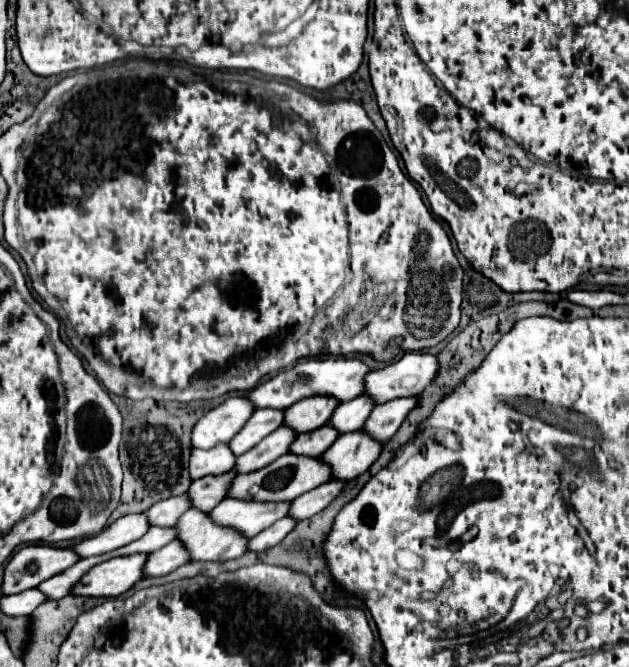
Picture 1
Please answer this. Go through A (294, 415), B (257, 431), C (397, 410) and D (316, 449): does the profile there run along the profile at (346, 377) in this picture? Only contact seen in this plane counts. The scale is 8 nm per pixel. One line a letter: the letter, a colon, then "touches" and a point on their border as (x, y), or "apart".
A: touches (312, 396)
B: touches (269, 408)
C: apart
D: apart

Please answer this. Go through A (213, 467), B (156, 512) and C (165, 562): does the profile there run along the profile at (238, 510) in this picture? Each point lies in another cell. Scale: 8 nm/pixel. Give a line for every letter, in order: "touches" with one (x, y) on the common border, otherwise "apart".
A: apart
B: apart
C: apart

